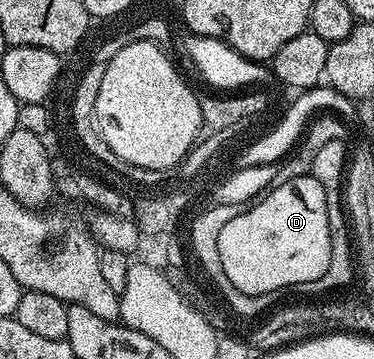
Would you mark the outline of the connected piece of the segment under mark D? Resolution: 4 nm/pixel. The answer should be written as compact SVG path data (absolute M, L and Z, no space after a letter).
M311 174L299 175L286 178L286 184L280 185L277 190L278 196L272 198L265 193L264 206L254 206L254 213L242 215L242 220L233 222L233 226L222 236L226 274L232 278L233 284L246 292L268 292L272 286L284 286L292 284L294 280L317 277L320 274L320 262L328 262L328 230L320 230L320 198L326 196L322 184L318 184Z

